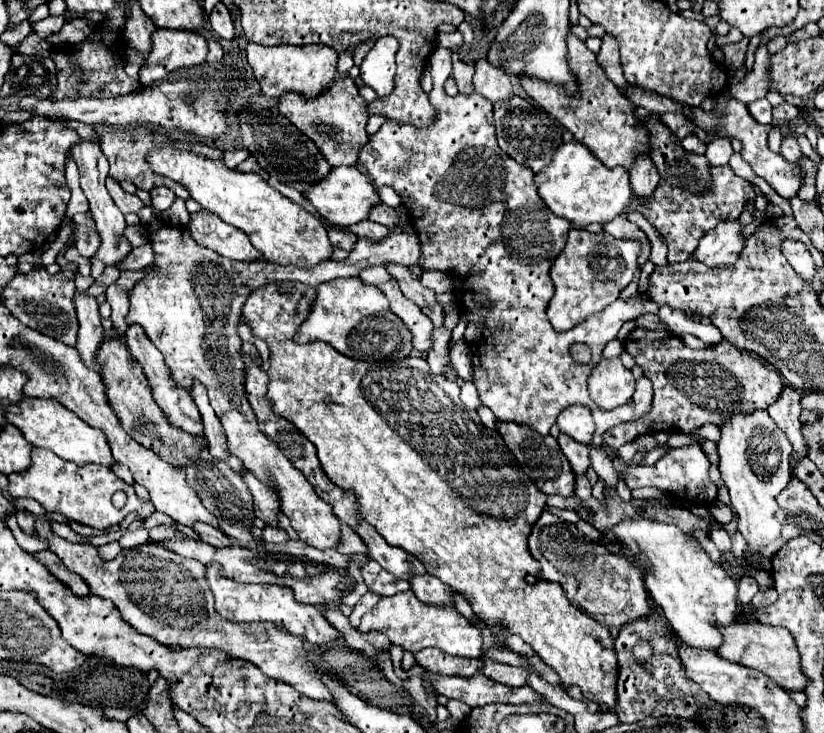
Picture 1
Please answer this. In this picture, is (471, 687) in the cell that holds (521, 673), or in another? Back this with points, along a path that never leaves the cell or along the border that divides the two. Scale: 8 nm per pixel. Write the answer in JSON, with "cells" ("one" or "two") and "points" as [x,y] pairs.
{"cells":"two","points":[[482,673],[484,673],[488,678],[491,678],[493,681],[499,682],[500,684],[505,684],[506,686],[512,688],[519,688],[528,685]]}

